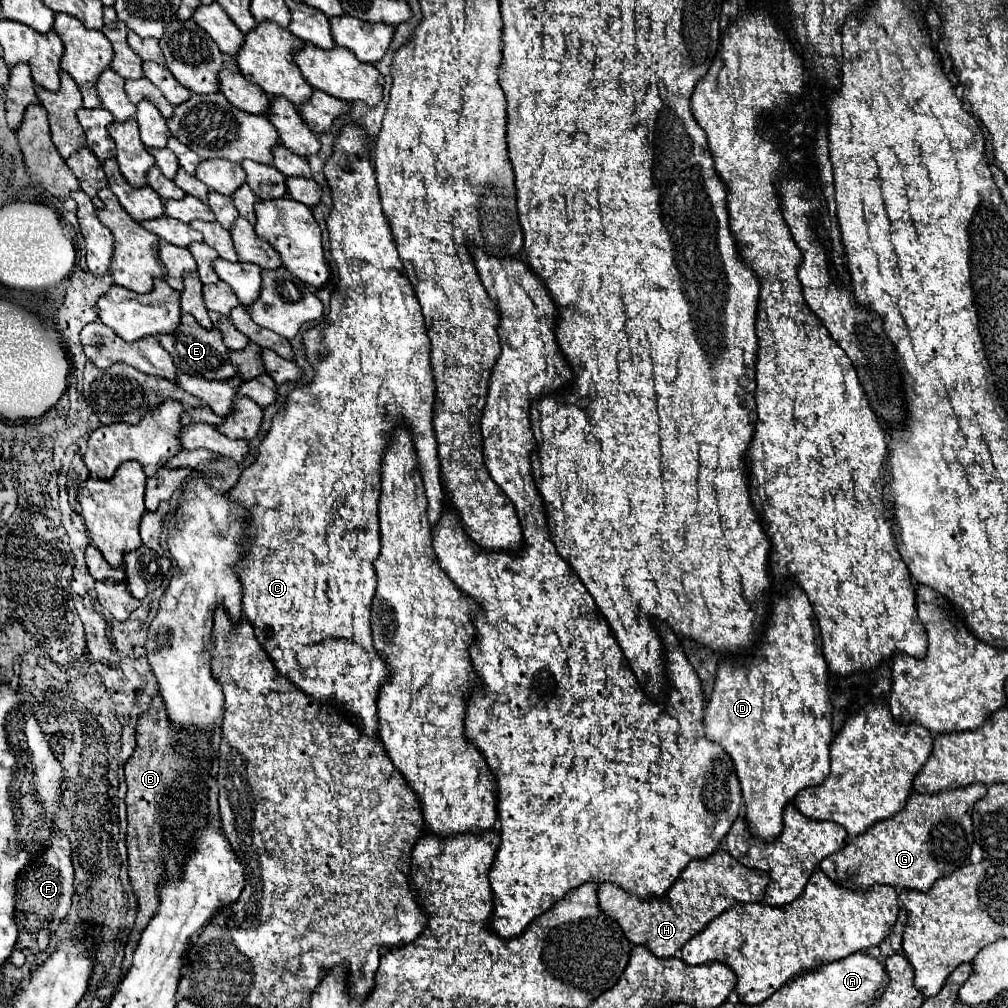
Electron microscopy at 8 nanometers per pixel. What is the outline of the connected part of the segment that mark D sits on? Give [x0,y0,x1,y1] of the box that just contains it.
[704,583,832,843]

